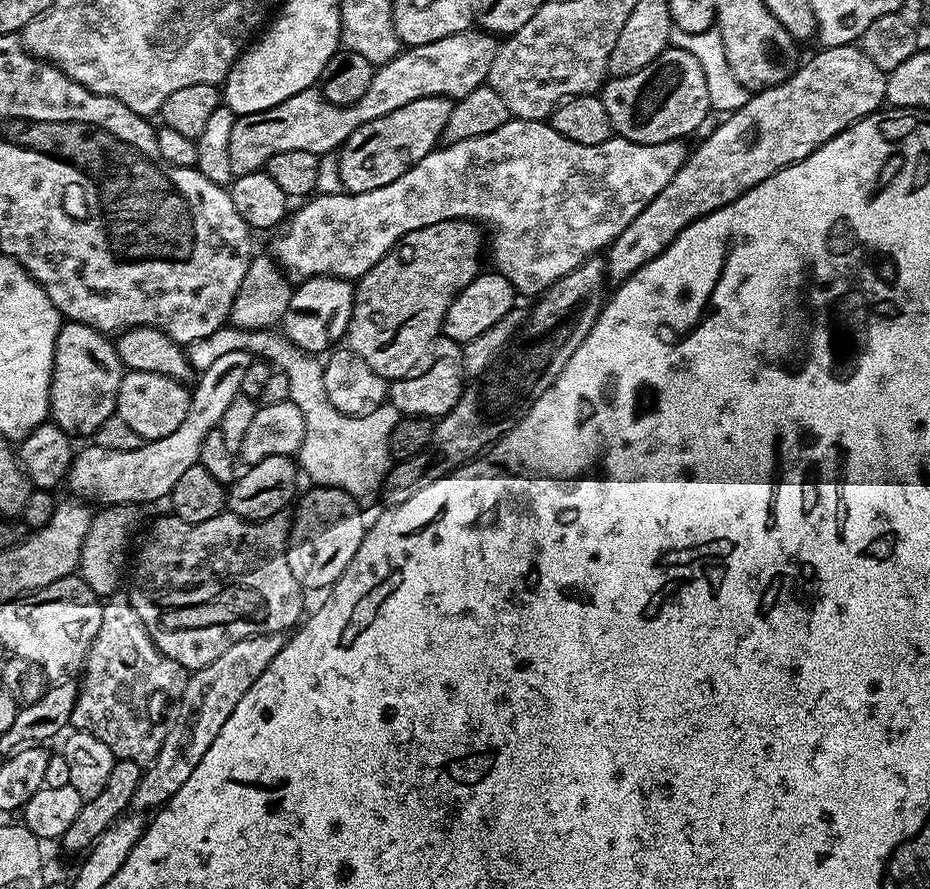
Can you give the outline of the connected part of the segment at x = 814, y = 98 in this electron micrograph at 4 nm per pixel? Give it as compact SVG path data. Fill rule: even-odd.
M855 43L834 46L833 48L821 47L817 56L812 56L808 61L801 63L796 71L780 84L773 88L766 88L762 92L749 95L748 101L736 112L729 112L724 120L697 148L693 147L688 153L687 160L670 178L670 182L618 234L618 238L606 250L606 276L609 281L623 282L629 280L632 275L646 262L658 258L662 250L686 230L698 218L734 202L746 190L758 186L766 178L770 178L778 170L782 170L788 164L798 162L806 158L819 144L824 144L830 138L834 138L842 130L846 130L854 122L858 122L863 116L872 112L881 111L885 103L887 75Z

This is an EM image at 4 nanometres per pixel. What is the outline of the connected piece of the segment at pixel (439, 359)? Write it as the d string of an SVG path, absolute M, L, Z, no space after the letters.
M441 334L430 342L427 357L419 370L391 381L387 399L404 416L439 418L456 405L465 387L466 373L461 345Z

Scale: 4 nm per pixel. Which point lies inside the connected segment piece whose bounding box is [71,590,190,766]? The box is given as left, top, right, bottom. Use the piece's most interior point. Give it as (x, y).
(130, 690)

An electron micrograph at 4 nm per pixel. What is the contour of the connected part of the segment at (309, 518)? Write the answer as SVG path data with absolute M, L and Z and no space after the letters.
M309 487L309 492L295 501L292 532L288 535L290 574L301 588L327 590L350 566L350 558L358 554L366 531L366 519L360 513L361 505L350 494L338 488Z

